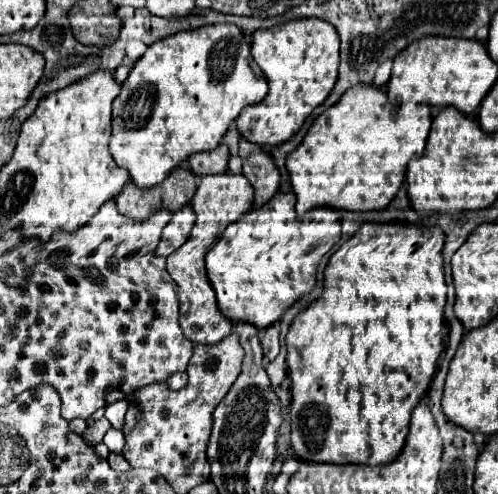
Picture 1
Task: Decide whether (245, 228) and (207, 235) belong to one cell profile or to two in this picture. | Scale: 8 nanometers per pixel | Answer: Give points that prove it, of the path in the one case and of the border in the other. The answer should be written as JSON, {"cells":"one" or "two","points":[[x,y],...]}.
{"cells":"two","points":[[214,290],[207,276],[205,256],[222,238],[227,226],[234,221],[240,220],[241,216],[244,216],[245,212],[248,212],[254,205]]}

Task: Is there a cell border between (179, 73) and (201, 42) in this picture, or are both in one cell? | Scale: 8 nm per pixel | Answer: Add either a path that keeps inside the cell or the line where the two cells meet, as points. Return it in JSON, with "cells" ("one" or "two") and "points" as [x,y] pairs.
{"cells":"one","points":[[189,59]]}

